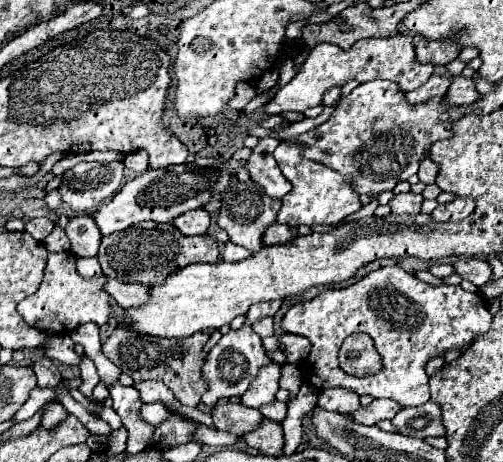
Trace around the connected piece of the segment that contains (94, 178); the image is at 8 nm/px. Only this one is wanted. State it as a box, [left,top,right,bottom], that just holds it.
[61,162,121,214]

